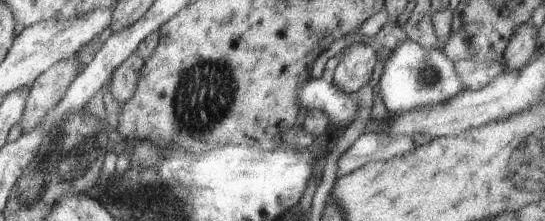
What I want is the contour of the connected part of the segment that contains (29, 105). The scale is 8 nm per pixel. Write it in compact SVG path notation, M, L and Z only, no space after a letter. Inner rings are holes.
M77 59L60 60L52 65L30 87L26 98L24 113L20 118L22 132L31 132L38 127L47 114L61 98L78 73Z

